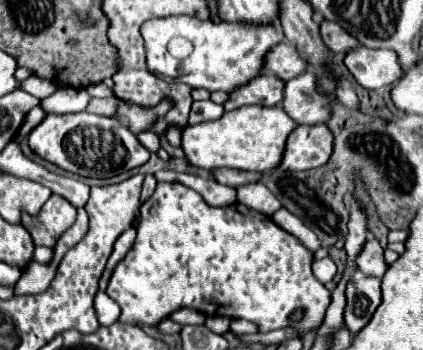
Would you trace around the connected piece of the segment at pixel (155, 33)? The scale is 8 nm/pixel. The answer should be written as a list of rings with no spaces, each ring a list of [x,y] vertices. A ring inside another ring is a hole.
[[[169,16],[159,20],[147,20],[141,32],[145,38],[147,66],[155,76],[161,76],[173,82],[183,82],[193,88],[205,88],[209,92],[221,90],[227,94],[239,86],[249,84],[253,78],[261,76],[267,52],[285,38],[279,24],[259,26],[259,24],[239,24],[239,22],[213,22],[213,20],[199,20],[189,16]]]

